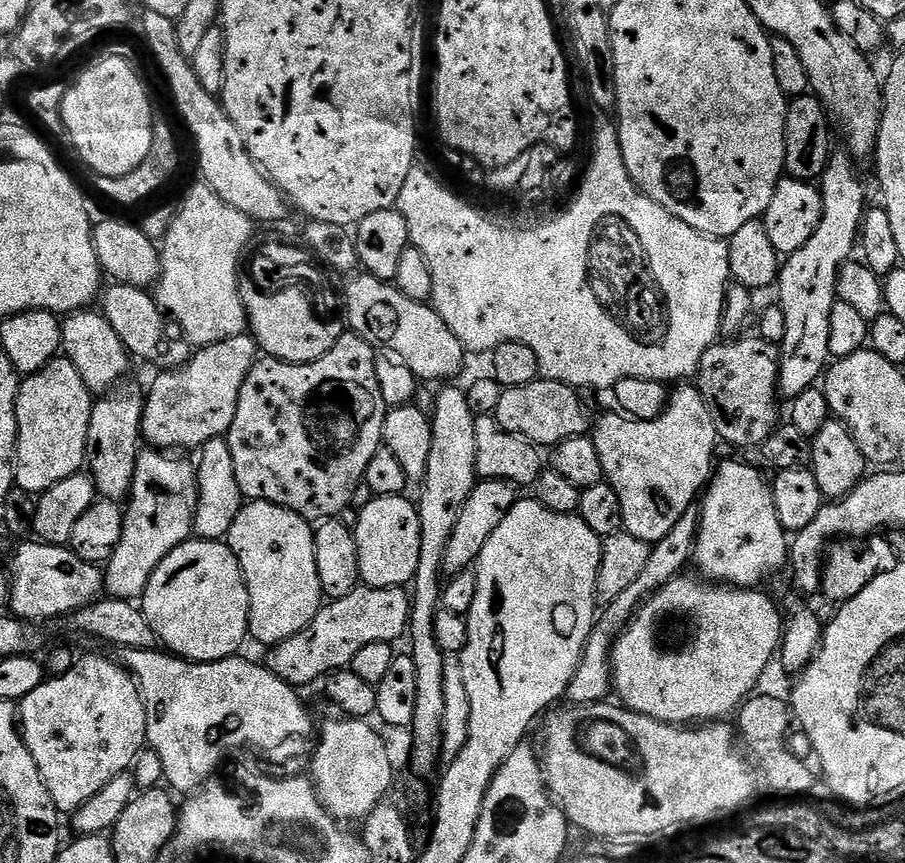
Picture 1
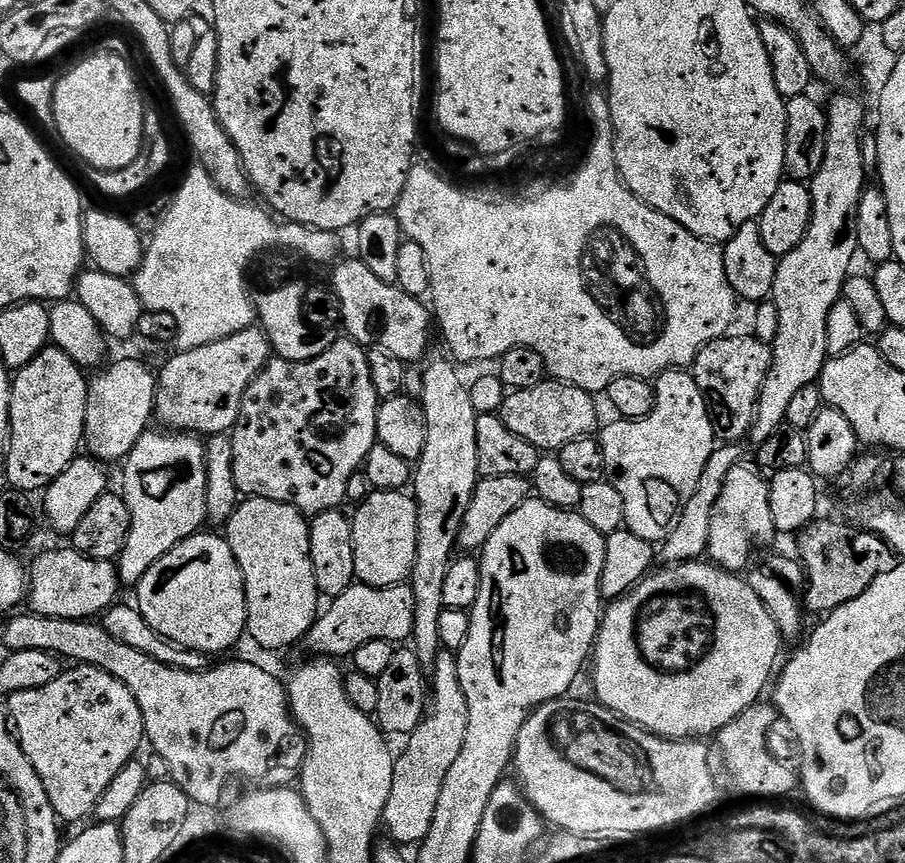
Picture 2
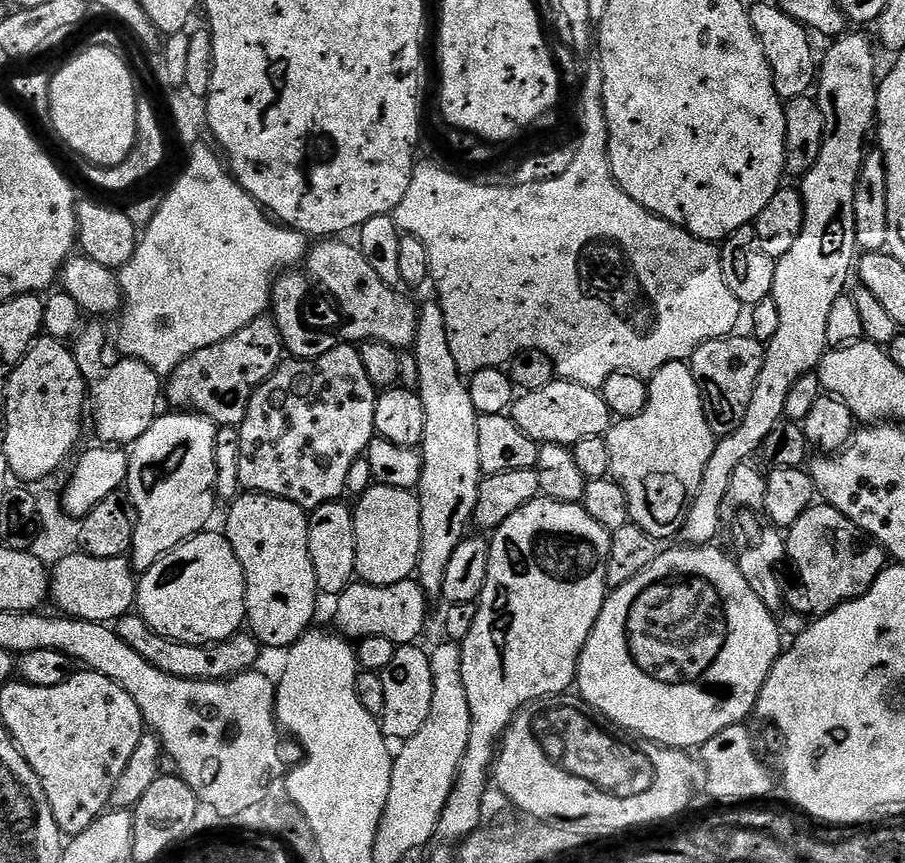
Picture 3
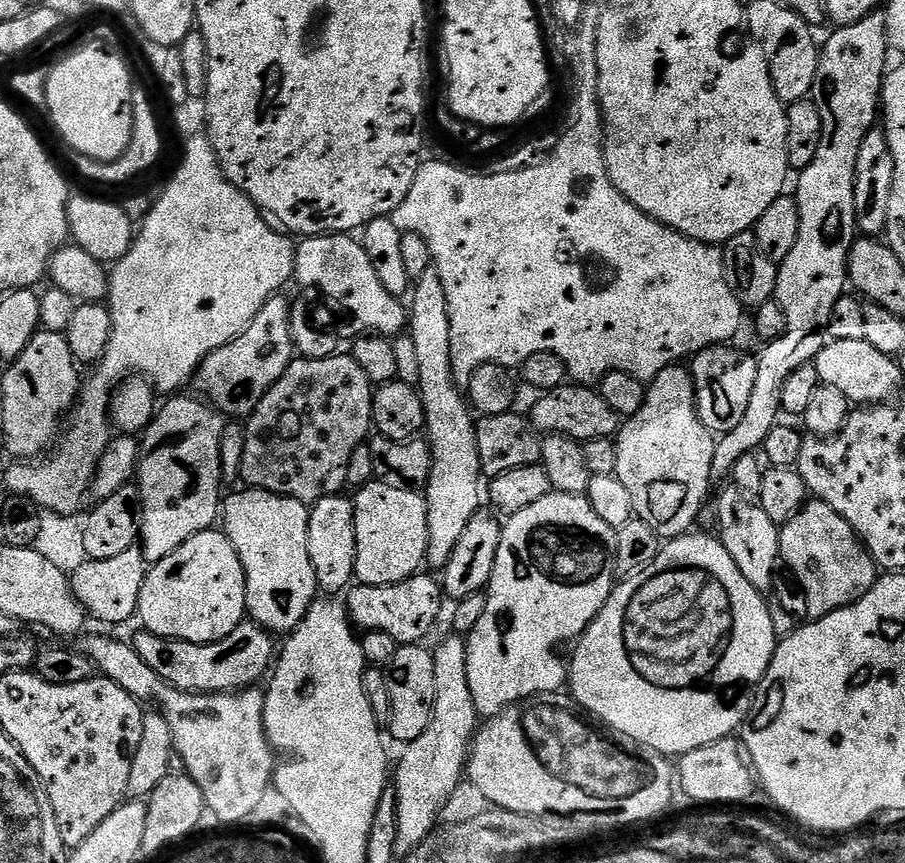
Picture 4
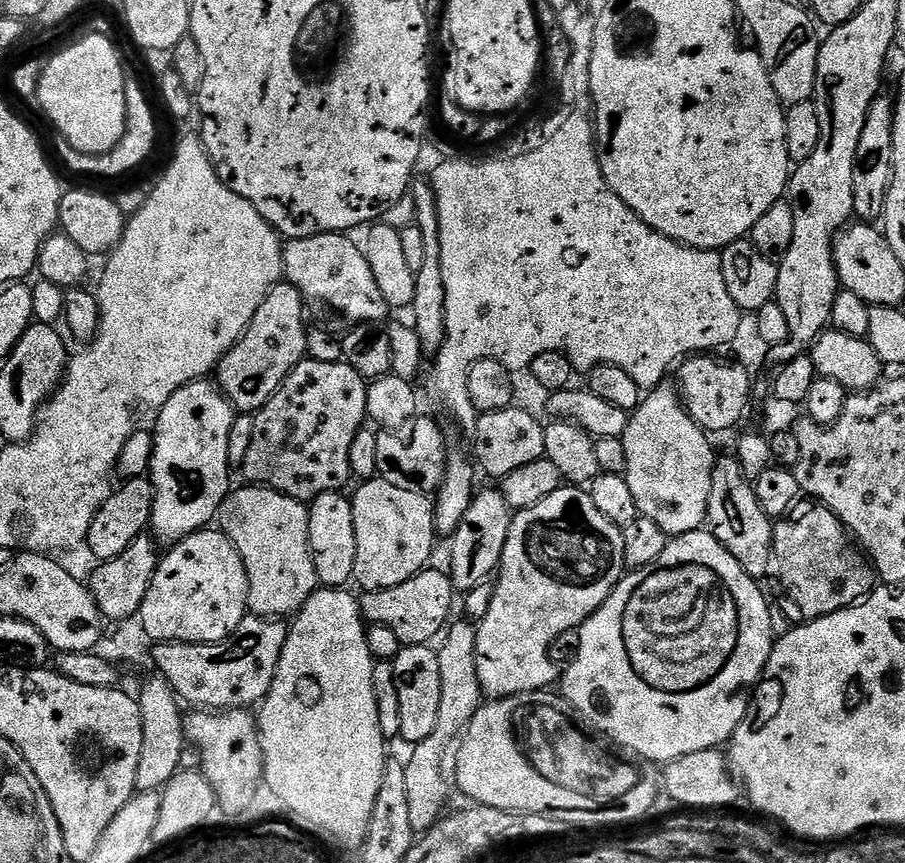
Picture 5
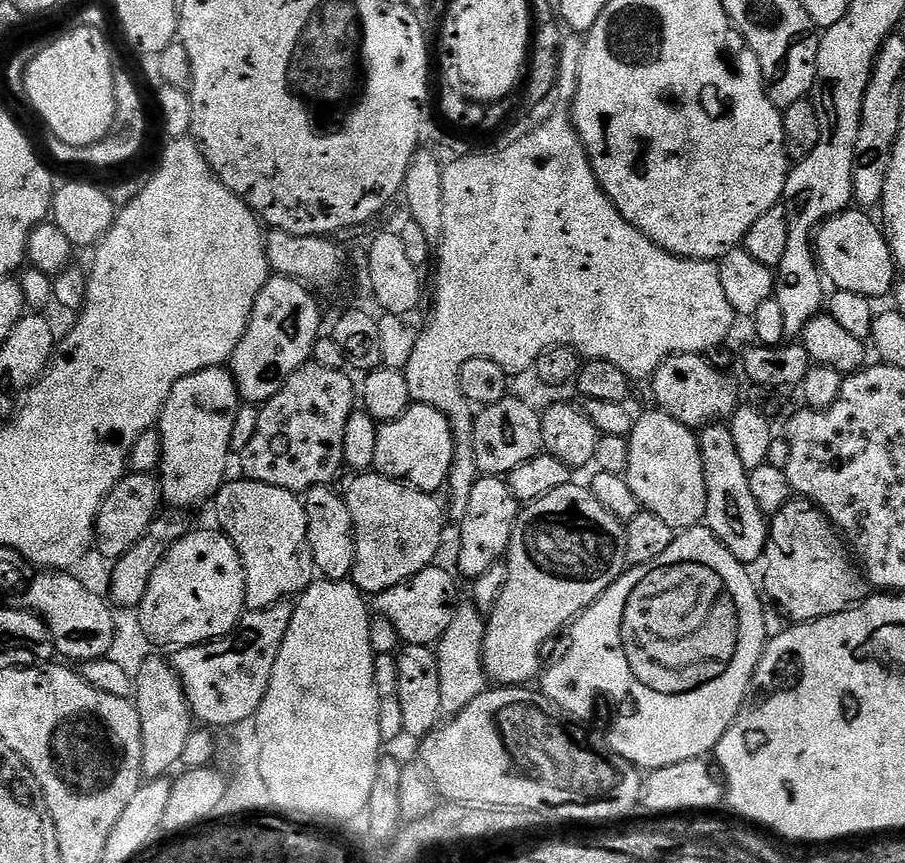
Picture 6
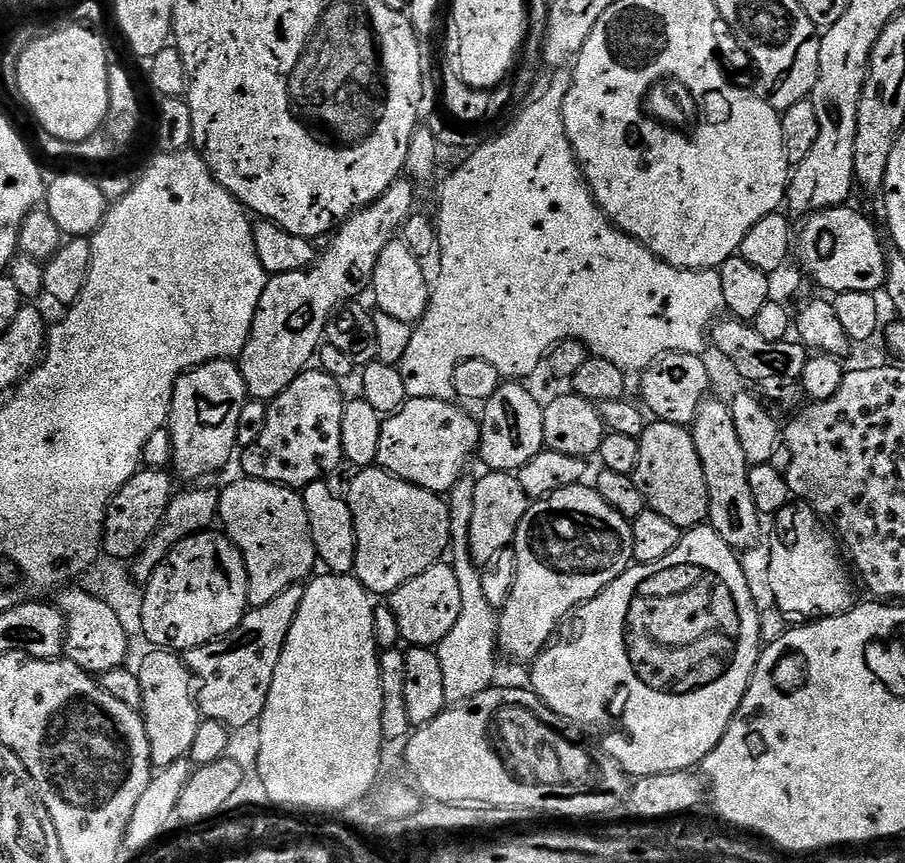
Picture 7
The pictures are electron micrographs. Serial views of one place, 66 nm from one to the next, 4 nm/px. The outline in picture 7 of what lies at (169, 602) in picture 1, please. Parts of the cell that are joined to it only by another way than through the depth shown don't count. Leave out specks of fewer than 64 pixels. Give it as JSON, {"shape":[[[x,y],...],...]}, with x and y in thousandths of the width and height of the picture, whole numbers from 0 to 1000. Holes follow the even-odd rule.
{"shape":[[[239,614],[219,616],[207,621],[183,642],[183,647],[170,660],[162,674],[157,698],[158,740],[164,740],[169,752],[185,752],[187,756],[202,758],[212,751],[241,742],[265,724],[270,710],[275,708],[274,666],[265,638],[251,621]]]}

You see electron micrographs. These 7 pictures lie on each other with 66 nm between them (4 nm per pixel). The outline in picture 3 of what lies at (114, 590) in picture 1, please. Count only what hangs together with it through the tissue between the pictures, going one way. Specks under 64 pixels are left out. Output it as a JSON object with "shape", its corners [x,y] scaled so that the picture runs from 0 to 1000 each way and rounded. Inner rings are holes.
{"shape":[[[207,475],[187,476],[187,482],[182,480],[173,481],[172,488],[166,494],[166,498],[161,498],[161,503],[157,503],[157,508],[152,508],[144,516],[141,524],[141,560],[139,569],[141,576],[148,582],[150,587],[150,613],[148,614],[148,623],[146,625],[146,637],[144,648],[147,659],[151,664],[158,665],[166,660],[166,656],[170,656],[170,651],[175,651],[183,642],[188,642],[201,628],[206,628],[211,621],[217,621],[220,616],[227,615],[231,611],[230,607],[234,603],[234,597],[239,593],[239,584],[241,585],[241,576],[239,572],[239,537],[236,535],[236,517],[239,516],[239,497],[241,492],[230,482],[223,482]]]}

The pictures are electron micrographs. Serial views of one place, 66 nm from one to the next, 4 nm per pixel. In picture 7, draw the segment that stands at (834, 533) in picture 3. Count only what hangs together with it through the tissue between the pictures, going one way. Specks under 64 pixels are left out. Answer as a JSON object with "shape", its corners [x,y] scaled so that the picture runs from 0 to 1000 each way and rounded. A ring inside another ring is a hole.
{"shape":[[[873,582],[863,593],[857,594],[855,606],[857,608],[853,612],[853,636],[849,640],[849,681],[853,685],[854,698],[857,699],[854,701],[867,715],[885,714],[883,717],[888,721],[929,714],[946,703],[948,692],[941,683],[941,672],[937,669],[939,658],[930,643],[929,632],[913,611],[912,604],[902,597],[902,592],[891,583]]]}

